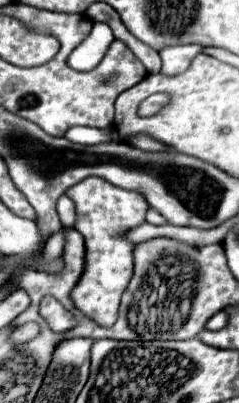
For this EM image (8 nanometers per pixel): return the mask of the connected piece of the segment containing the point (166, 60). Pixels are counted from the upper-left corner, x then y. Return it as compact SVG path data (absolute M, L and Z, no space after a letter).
M169 46L161 52L161 60L163 60L163 66L161 66L161 74L165 76L179 76L183 74L191 60L201 52L201 46Z

